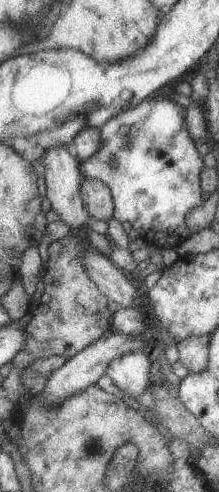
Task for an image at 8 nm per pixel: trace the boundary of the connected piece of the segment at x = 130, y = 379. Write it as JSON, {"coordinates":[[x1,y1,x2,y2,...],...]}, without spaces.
{"coordinates":[[130,352,122,354,114,360,110,360,106,368,106,376,128,396,138,396,144,392,148,384,148,368,152,366,152,356,146,356,142,352]]}

